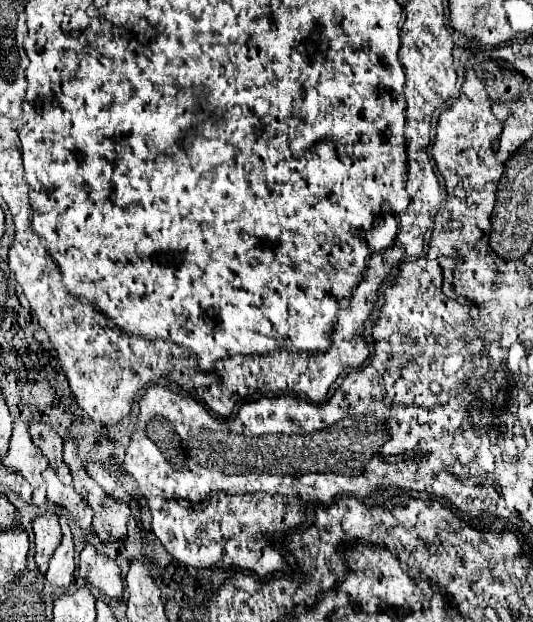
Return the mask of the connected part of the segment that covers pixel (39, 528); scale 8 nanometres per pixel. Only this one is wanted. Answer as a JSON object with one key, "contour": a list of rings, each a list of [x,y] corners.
{"contour":[[[58,514],[36,516],[32,520],[32,528],[34,528],[34,534],[36,534],[34,558],[36,558],[38,568],[42,572],[46,572],[48,560],[50,560],[52,552],[56,550],[56,546],[60,544],[60,538],[62,538],[62,530],[58,526]]]}

